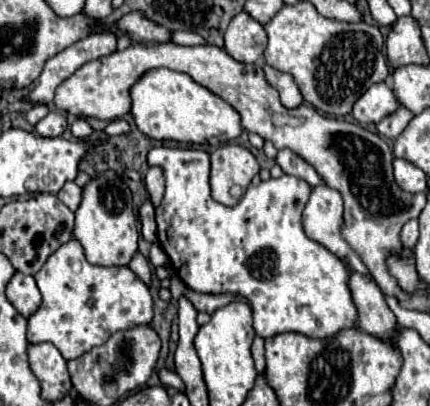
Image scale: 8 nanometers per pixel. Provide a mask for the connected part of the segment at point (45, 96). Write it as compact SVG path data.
M94 32L94 34L78 40L76 44L72 44L70 48L62 50L60 54L52 56L46 62L40 78L36 80L36 88L30 92L28 100L40 102L40 104L52 104L54 90L64 80L68 80L86 62L112 54L116 50L116 46L118 46L118 38L112 32Z

